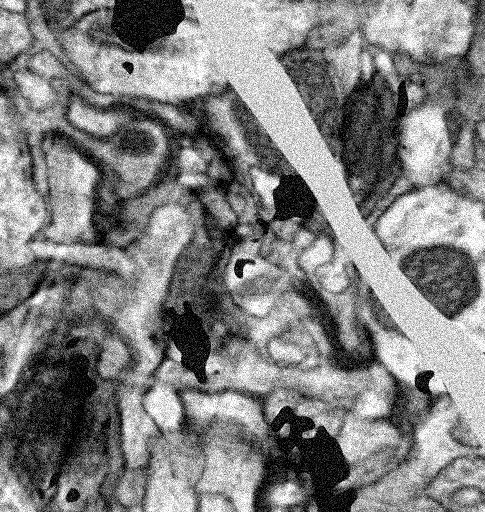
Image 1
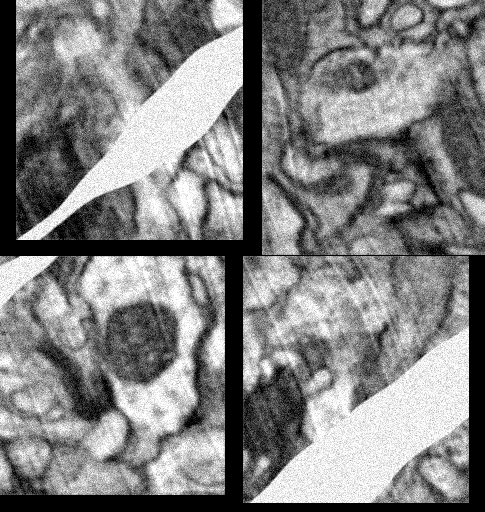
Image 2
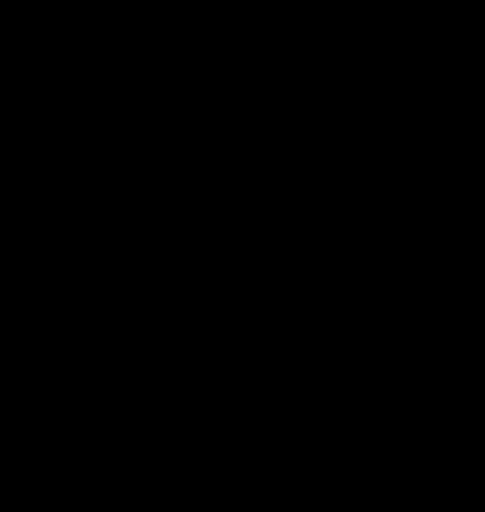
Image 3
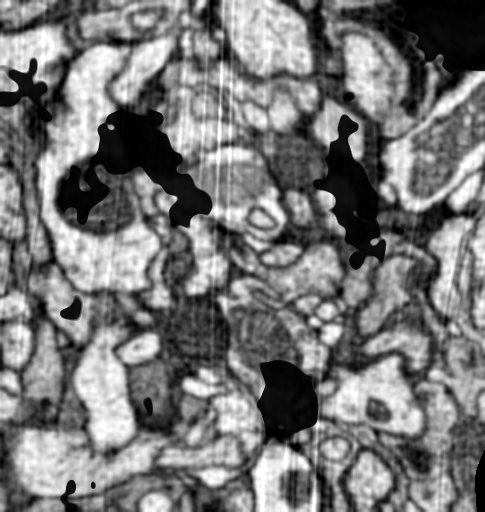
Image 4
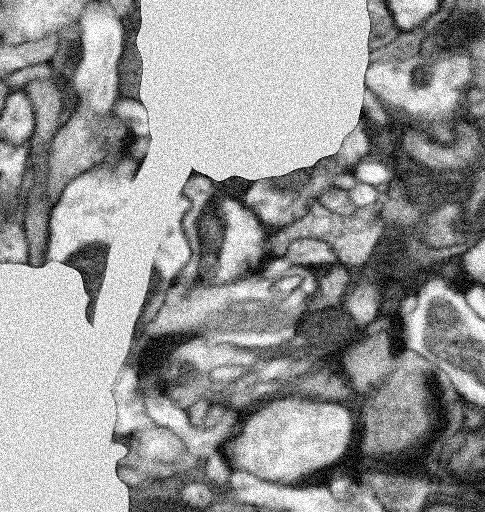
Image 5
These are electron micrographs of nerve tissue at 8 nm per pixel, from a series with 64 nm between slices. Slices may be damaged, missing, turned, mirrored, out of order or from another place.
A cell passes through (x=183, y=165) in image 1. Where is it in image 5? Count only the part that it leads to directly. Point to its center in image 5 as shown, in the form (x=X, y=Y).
(x=362, y=195)

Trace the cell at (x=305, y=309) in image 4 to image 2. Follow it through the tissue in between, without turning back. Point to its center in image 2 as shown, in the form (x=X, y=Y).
(x=424, y=197)

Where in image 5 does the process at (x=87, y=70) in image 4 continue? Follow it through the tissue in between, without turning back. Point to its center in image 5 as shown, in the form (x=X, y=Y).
(x=98, y=238)

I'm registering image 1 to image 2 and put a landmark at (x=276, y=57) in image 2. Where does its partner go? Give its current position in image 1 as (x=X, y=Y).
(x=45, y=10)

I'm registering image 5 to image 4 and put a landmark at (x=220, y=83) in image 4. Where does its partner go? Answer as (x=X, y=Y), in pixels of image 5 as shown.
(x=238, y=391)

